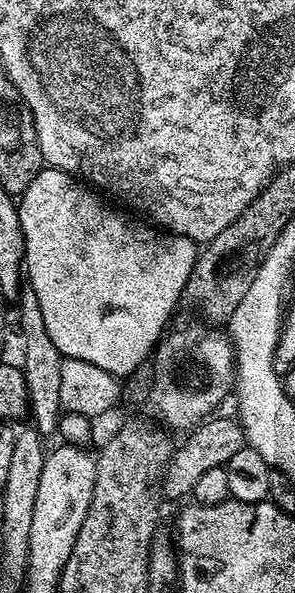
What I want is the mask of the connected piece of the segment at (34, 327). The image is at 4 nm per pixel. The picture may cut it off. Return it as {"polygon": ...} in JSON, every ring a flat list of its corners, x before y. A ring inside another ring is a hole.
{"polygon":[[24,288,18,295,19,302,20,334,24,337,22,369,26,376,28,388,30,422,41,436,55,435,60,425,62,413,60,393,62,392,62,370,65,359,58,352,58,348,54,348,54,340,50,340,50,332,46,332,46,320,42,317,42,308,38,304,38,296,34,296,31,288]]}

